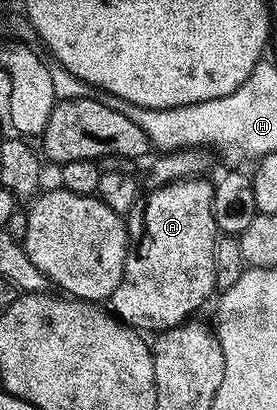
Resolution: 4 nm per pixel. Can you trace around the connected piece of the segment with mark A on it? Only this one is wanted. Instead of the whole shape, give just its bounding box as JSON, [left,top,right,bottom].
[108,179,220,334]

